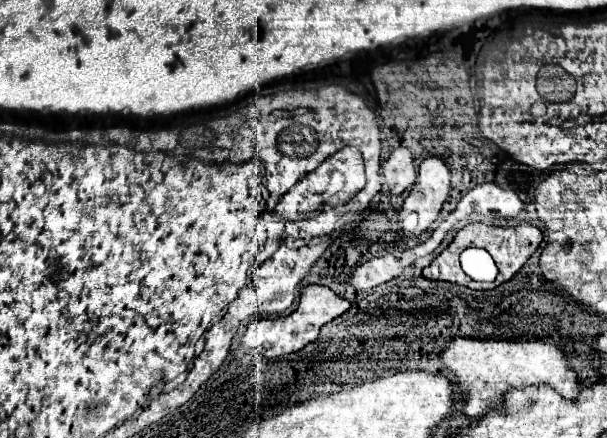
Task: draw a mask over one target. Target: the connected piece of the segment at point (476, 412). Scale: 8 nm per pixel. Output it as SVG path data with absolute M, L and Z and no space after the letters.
M456 338L440 354L440 364L450 370L460 386L470 392L468 402L458 402L458 408L470 418L482 418L490 410L504 406L504 394L510 388L528 388L548 384L560 396L576 400L582 384L578 374L570 368L564 352L556 344L544 344L536 340L528 342L500 342L500 340L470 340Z

